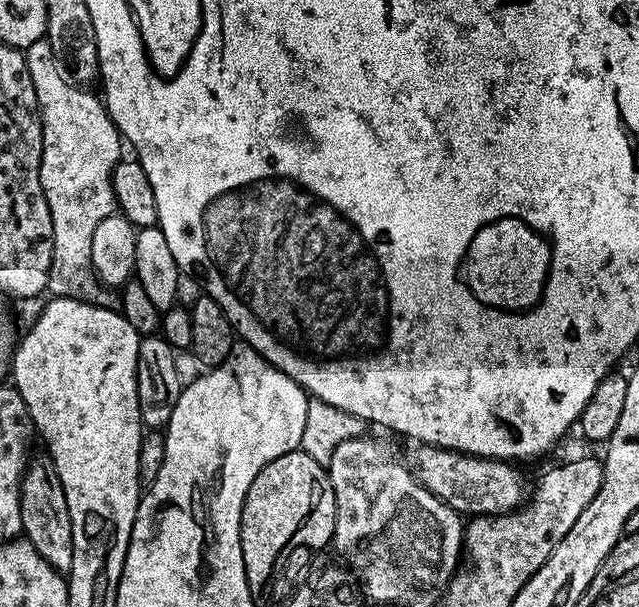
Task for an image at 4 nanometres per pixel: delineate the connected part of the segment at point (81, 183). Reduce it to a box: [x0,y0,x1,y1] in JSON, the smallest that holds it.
[24,38,122,308]

